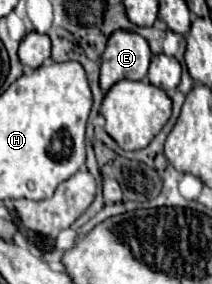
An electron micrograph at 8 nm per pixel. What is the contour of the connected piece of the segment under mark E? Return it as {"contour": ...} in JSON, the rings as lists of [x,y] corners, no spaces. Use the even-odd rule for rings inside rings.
{"contour":[[[118,29],[108,39],[100,67],[100,87],[108,91],[120,79],[144,81],[148,73],[152,51],[148,41],[138,33]]]}

